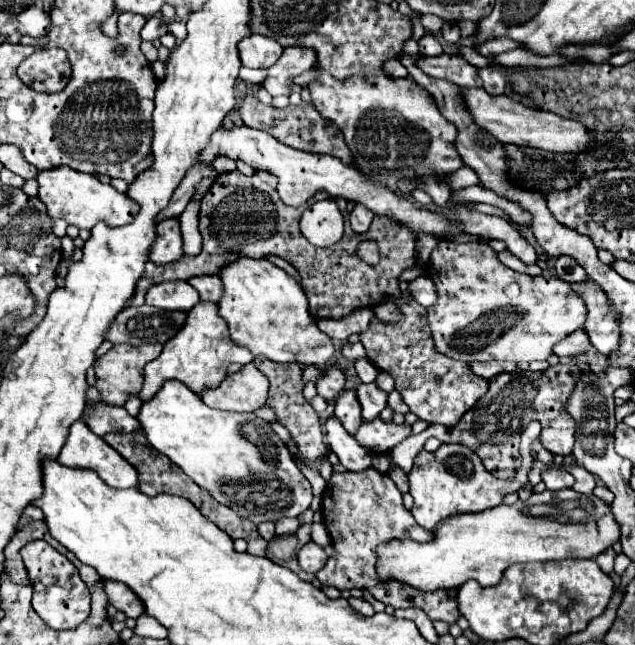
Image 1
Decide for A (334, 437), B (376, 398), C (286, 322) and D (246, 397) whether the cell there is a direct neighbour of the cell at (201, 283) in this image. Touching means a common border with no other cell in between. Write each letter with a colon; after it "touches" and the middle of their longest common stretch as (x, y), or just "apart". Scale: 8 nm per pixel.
A: apart
B: apart
C: touches (221, 286)
D: apart

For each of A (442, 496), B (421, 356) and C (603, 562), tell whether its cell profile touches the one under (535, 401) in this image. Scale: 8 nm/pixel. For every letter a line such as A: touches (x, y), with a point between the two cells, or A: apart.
A: touches (518, 451)
B: touches (465, 411)
C: apart

